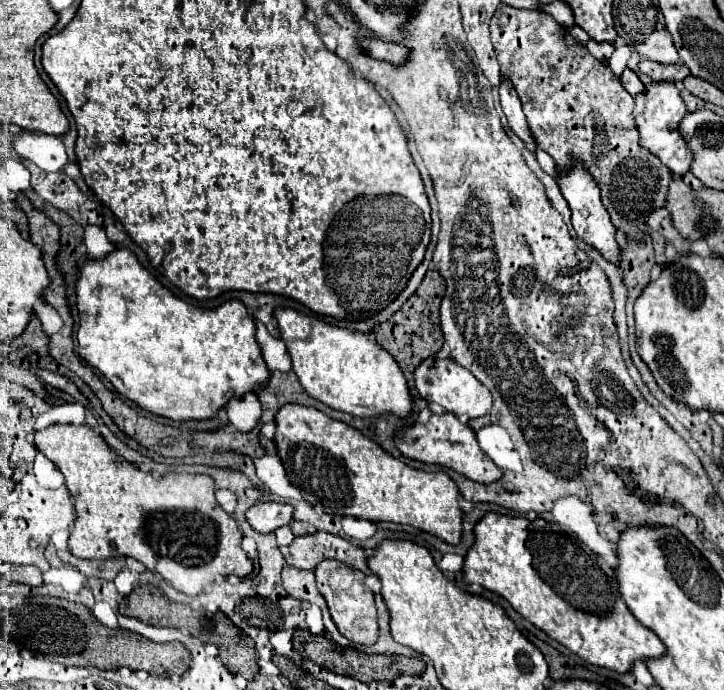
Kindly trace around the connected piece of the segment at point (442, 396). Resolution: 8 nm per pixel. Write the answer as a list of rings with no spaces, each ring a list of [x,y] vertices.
[[[440,357],[424,359],[414,371],[414,381],[416,381],[416,389],[422,399],[426,399],[428,403],[438,403],[446,411],[458,417],[466,415],[468,419],[476,419],[476,417],[486,415],[492,407],[490,391],[468,369],[464,369],[452,359],[440,359]]]

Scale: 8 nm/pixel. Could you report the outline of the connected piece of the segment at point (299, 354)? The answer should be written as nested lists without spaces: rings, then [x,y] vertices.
[[[276,309],[274,317],[292,357],[292,369],[310,397],[356,417],[410,415],[412,397],[398,363],[378,343],[370,341],[368,335],[328,327],[316,317],[308,317],[294,309]]]

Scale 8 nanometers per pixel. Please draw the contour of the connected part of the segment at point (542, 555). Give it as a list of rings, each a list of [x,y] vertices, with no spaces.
[[[486,513],[484,519],[476,525],[476,543],[464,557],[464,581],[478,583],[484,589],[502,595],[512,605],[512,609],[528,619],[534,627],[542,629],[550,639],[562,643],[580,659],[592,665],[616,673],[630,673],[636,661],[654,659],[666,653],[664,643],[624,605],[624,599],[616,589],[614,569],[610,565],[606,567],[606,561],[592,553],[588,545],[564,533],[558,523],[550,523],[546,519],[536,519],[530,523],[524,517]]]

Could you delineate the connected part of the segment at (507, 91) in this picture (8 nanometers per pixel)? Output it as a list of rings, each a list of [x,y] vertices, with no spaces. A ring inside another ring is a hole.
[[[500,81],[500,101],[502,101],[502,109],[508,117],[508,123],[512,127],[512,131],[526,143],[528,149],[536,149],[536,143],[534,143],[534,137],[532,137],[532,131],[528,129],[528,123],[526,123],[526,117],[524,117],[524,111],[522,111],[522,103],[516,95],[516,89],[512,89],[512,83],[510,81]]]

